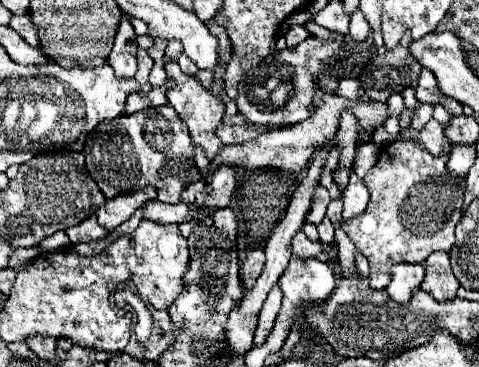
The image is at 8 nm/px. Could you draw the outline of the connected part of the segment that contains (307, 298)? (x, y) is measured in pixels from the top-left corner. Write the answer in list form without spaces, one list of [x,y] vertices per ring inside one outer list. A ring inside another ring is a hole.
[[[292,256],[286,272],[278,280],[284,300],[282,308],[296,308],[292,318],[300,316],[300,308],[326,300],[336,284],[332,268],[318,258],[300,258]]]

